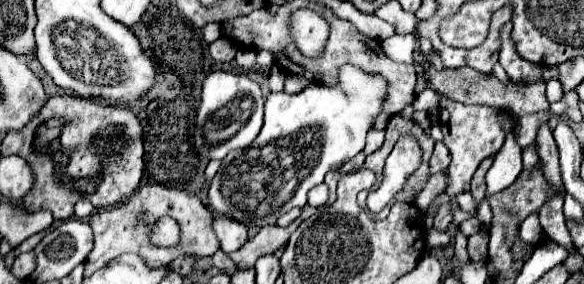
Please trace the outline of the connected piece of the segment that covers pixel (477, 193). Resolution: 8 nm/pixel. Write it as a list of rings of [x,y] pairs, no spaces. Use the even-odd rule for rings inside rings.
[[[487,158],[487,160],[483,160],[483,164],[477,168],[477,172],[475,172],[475,176],[473,176],[473,180],[471,180],[471,194],[473,194],[473,200],[475,200],[475,204],[479,204],[483,198],[485,198],[485,172],[489,170],[489,166],[493,164],[493,158]]]

